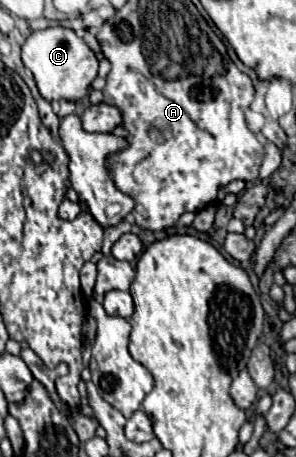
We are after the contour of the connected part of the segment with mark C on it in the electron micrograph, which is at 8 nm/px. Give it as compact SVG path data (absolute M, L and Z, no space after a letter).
M45 28L29 34L29 38L23 44L21 60L25 68L29 68L35 76L37 88L43 98L51 100L79 100L89 92L91 82L97 76L97 58L93 50L69 28Z

